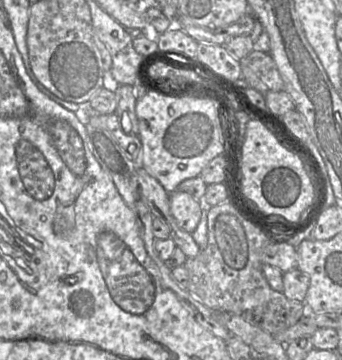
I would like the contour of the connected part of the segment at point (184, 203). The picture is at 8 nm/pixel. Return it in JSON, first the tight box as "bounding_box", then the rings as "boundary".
{"bounding_box":[169,190,206,233],"boundary":[[[180,190],[169,194],[171,215],[180,228],[190,233],[193,232],[197,228],[206,206],[201,200]]]}

